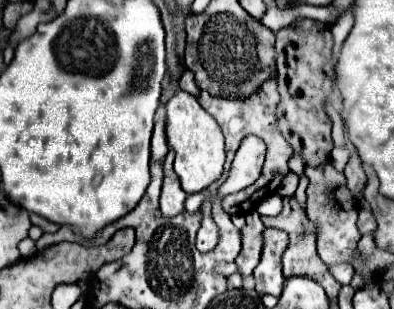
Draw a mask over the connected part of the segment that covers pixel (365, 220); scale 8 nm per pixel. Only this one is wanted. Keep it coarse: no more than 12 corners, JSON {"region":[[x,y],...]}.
{"region":[[361,206],[357,228],[361,234],[371,234],[377,222],[367,206]]}

